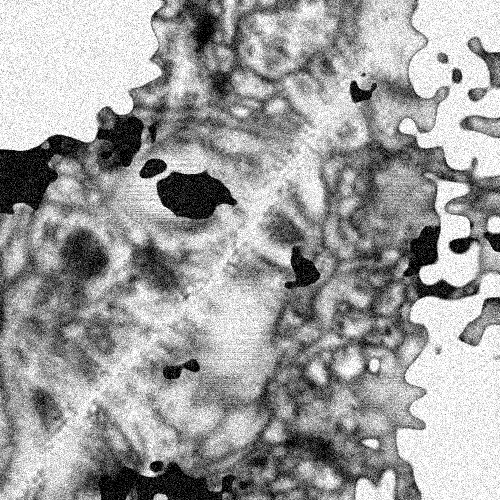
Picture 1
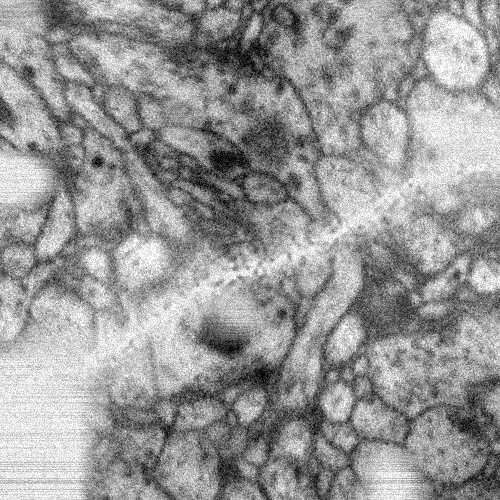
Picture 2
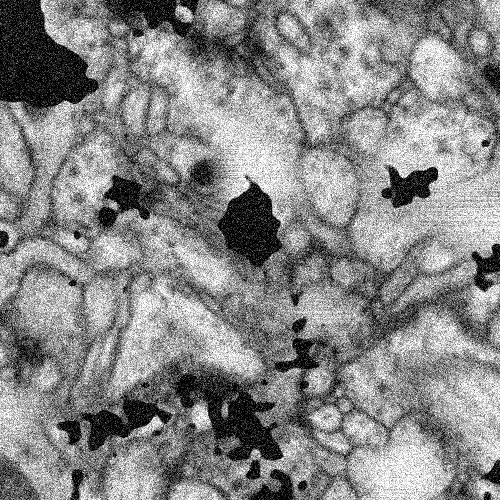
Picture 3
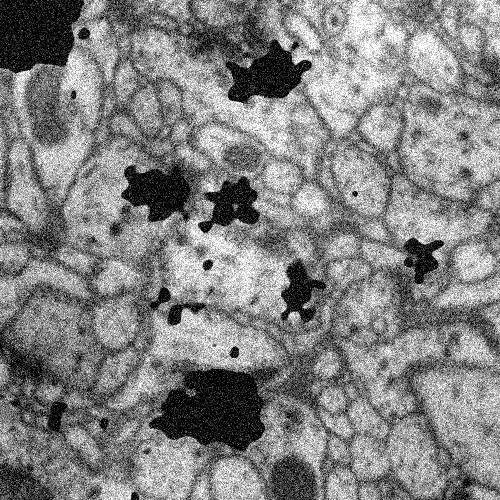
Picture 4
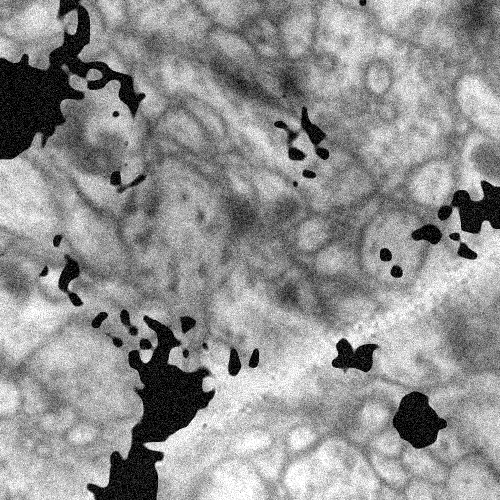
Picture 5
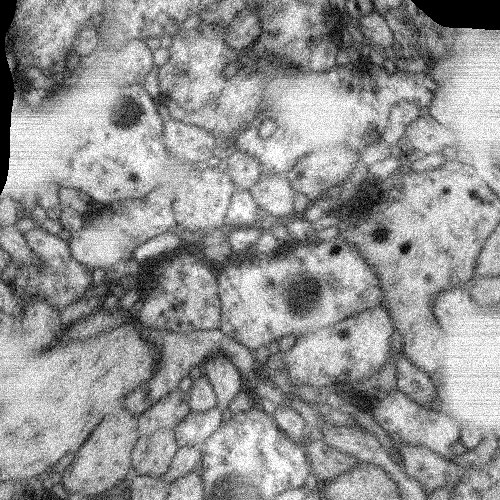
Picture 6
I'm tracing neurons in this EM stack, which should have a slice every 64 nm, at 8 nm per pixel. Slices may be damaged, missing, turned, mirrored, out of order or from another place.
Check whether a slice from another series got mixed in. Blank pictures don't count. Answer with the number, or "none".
1

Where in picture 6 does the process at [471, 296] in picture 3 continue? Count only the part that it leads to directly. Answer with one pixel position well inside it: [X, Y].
[42, 326]

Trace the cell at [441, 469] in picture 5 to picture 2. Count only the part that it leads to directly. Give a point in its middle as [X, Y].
[372, 420]

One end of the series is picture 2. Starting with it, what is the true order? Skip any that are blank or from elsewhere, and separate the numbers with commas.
2, 3, 4, 5, 6

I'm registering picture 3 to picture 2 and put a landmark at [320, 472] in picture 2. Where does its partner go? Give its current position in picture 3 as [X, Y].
[313, 475]

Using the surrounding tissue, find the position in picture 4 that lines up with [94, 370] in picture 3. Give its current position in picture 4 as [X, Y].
[108, 383]

